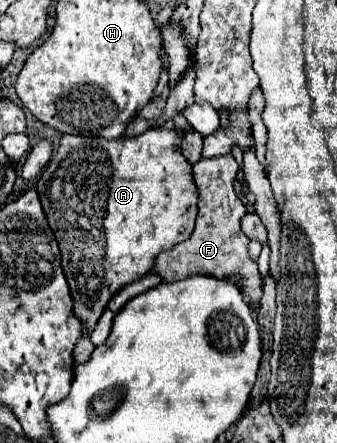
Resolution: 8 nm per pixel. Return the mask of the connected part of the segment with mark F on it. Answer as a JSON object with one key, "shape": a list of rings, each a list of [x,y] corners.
{"shape":[[[231,154],[221,158],[201,158],[193,166],[195,184],[199,188],[199,214],[197,224],[189,240],[177,244],[175,248],[161,252],[153,272],[157,272],[167,282],[189,278],[191,274],[207,274],[215,278],[223,278],[227,274],[241,274],[245,282],[245,298],[259,300],[261,298],[261,276],[257,264],[247,254],[249,238],[241,230],[241,218],[247,214],[243,200],[235,192],[235,176],[237,176],[237,162]]]}

